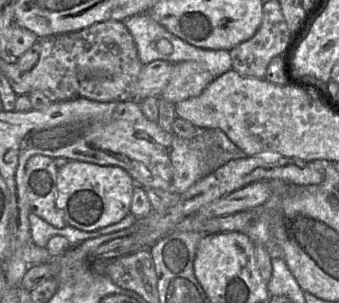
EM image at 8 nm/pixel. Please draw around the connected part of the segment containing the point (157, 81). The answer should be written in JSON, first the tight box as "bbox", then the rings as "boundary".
{"bbox":[134,60,174,101],"boundary":[[[155,60],[144,65],[136,86],[134,99],[141,101],[149,96],[160,96],[167,86],[174,64],[165,60]]]}

